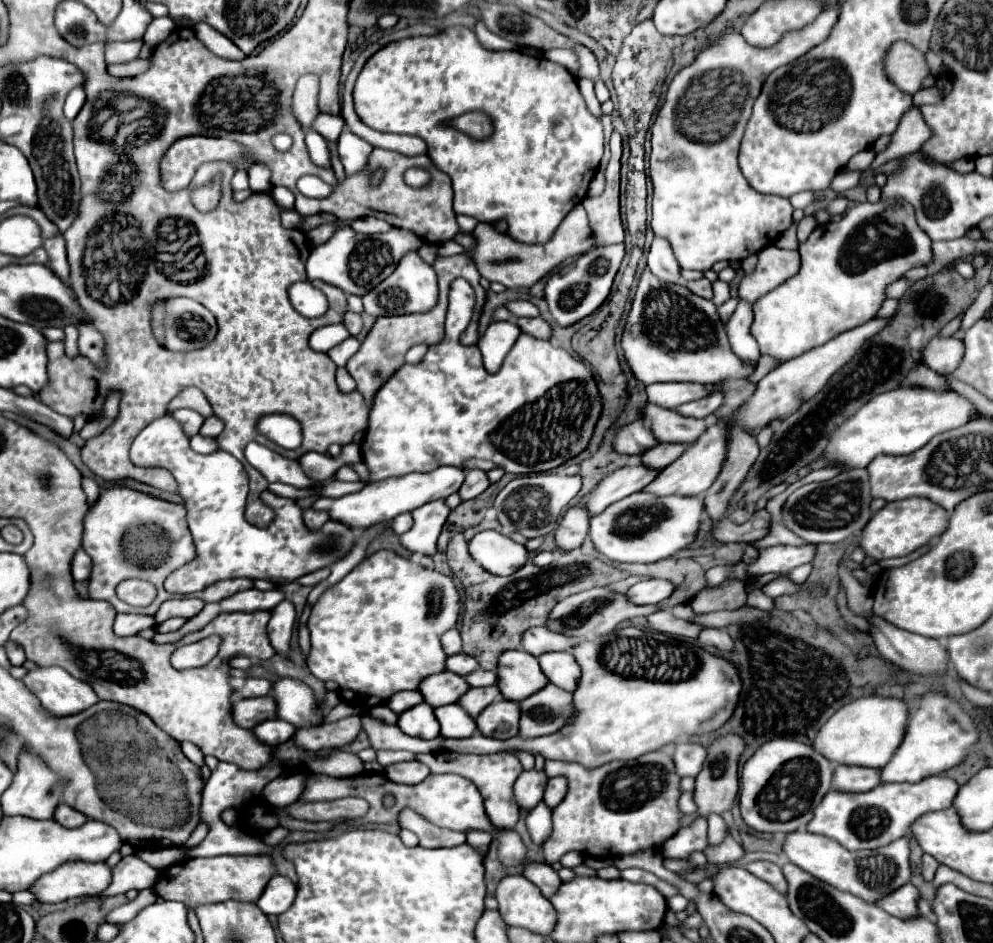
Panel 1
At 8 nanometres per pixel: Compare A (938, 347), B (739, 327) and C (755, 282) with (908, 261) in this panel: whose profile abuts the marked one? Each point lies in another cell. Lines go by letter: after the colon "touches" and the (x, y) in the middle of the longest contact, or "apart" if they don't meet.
A: apart
B: touches (753, 334)
C: touches (785, 280)

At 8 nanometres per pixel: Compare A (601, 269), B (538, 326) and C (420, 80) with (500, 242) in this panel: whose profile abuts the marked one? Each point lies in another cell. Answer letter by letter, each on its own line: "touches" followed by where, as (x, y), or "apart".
A: touches (582, 254)
B: apart
C: touches (553, 232)

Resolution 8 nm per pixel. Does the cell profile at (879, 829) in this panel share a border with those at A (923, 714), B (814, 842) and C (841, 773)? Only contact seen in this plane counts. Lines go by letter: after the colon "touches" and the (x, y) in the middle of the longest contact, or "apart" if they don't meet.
A: touches (911, 782)
B: touches (850, 849)
C: touches (854, 791)

